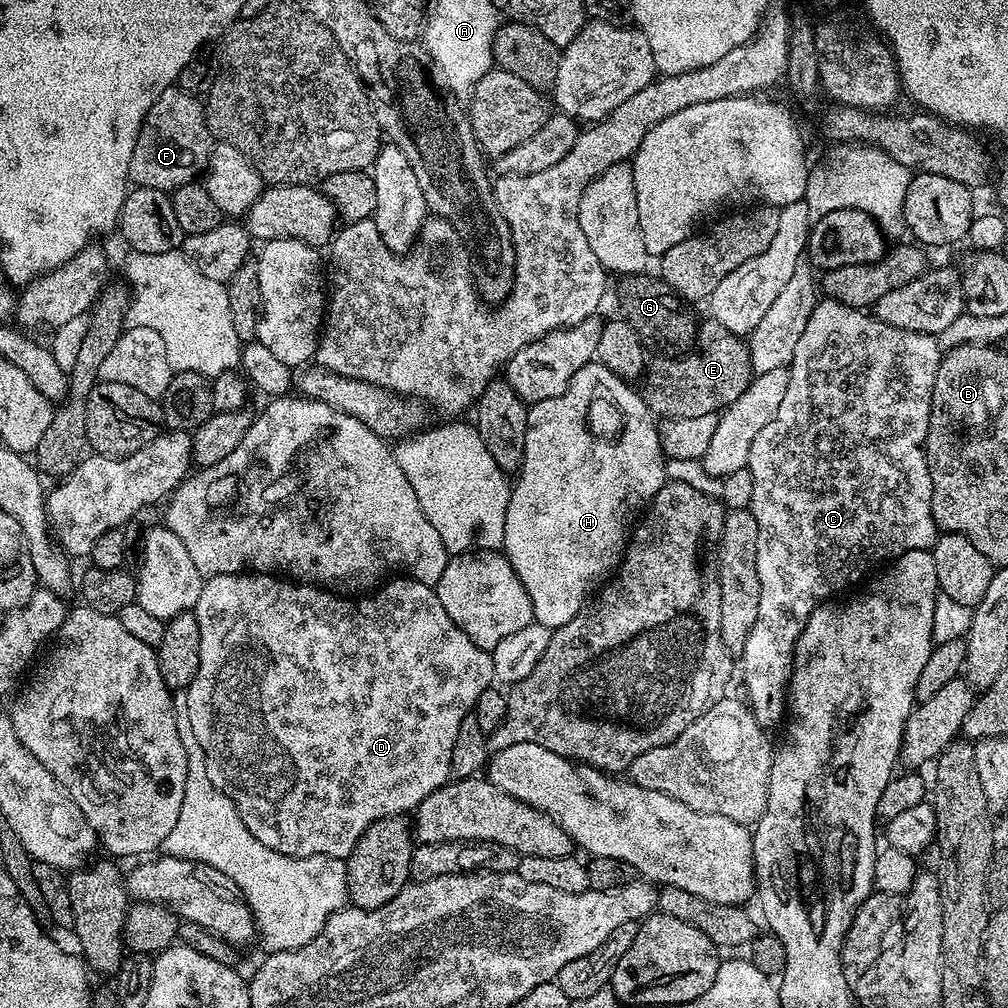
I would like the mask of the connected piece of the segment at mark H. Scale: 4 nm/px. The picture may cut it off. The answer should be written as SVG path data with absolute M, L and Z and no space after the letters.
M593 362L582 366L582 370L578 370L578 374L574 374L570 378L570 386L566 386L566 390L562 394L558 394L558 398L539 400L528 409L524 461L520 463L520 470L515 473L514 483L508 493L502 551L507 556L510 566L514 566L514 574L518 574L522 586L526 586L526 594L530 596L532 603L533 621L547 628L555 630L566 626L566 622L570 622L570 618L574 618L574 614L578 614L584 607L590 594L595 593L620 567L634 521L647 509L658 494L660 487L666 483L666 475L664 476L666 457L660 445L657 417L653 416L651 410L646 406L639 391L632 387L633 385L629 381L616 376L606 366Z

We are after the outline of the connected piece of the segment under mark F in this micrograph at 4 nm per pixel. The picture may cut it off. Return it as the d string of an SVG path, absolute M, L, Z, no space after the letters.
M179 86L167 88L162 94L158 94L138 130L138 142L134 142L134 154L130 154L129 181L137 188L157 188L170 194L175 188L193 183L205 171L213 145L214 137L208 130L203 103Z

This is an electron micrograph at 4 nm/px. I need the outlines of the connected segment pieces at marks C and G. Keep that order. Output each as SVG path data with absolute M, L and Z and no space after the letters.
M821 299L815 310L810 314L810 322L806 322L806 330L802 330L802 338L798 338L798 346L794 346L794 358L788 365L788 385L786 395L778 406L778 414L762 426L758 438L750 445L748 469L750 478L754 478L754 496L751 511L754 522L758 524L758 542L756 543L756 569L760 583L758 598L758 618L754 618L754 626L750 626L746 642L738 654L738 668L744 671L744 688L748 691L746 703L752 709L754 718L761 728L772 730L776 724L776 711L782 708L782 693L792 662L792 651L796 649L796 639L800 636L804 624L810 618L817 604L851 589L875 564L883 565L897 556L910 550L930 550L936 545L938 529L932 513L932 483L928 469L928 455L924 453L926 434L930 426L930 406L934 394L934 378L938 374L938 366L942 349L937 337L918 334L910 330L898 330L898 326L890 326L877 319L876 316L859 308L851 308L837 300Z
M624 274L619 277L620 285L616 288L616 300L620 303L619 315L638 334L641 344L653 353L666 356L682 356L691 352L696 342L698 320L695 320L678 299L675 292L659 278L640 280L639 275Z

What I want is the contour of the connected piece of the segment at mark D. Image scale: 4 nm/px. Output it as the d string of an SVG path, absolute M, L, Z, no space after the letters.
M237 574L207 577L196 603L200 661L198 674L194 674L186 689L185 696L188 697L182 700L182 704L188 710L194 738L198 738L198 746L202 746L210 782L234 802L246 830L250 830L262 846L270 846L270 850L278 850L278 854L346 858L354 850L358 838L362 838L364 831L374 822L387 816L411 813L431 792L449 783L458 726L462 726L462 718L470 715L474 702L478 702L478 694L493 687L491 651L479 648L466 638L450 614L442 610L442 602L438 602L433 585L411 578L392 578L372 595L345 598L323 587L293 582L276 574Z

